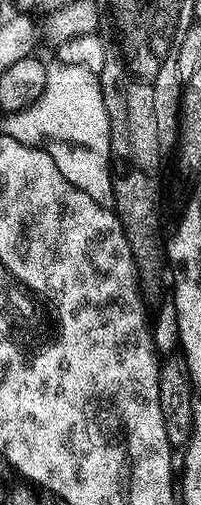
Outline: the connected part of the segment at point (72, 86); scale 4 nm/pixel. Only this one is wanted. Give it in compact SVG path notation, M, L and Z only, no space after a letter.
M55 64L47 66L48 74L40 97L18 114L20 125L16 136L23 145L45 149L50 159L54 159L54 167L58 167L78 191L86 191L94 203L112 209L115 197L110 119L106 115L99 76L77 65Z

